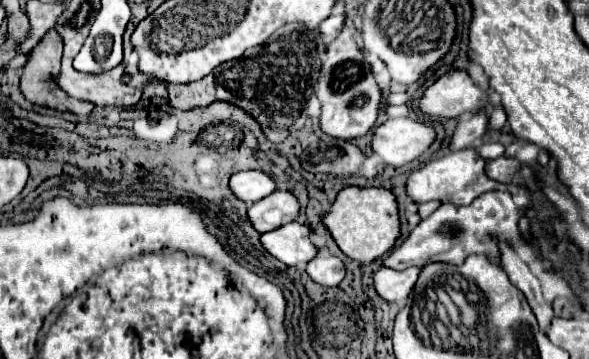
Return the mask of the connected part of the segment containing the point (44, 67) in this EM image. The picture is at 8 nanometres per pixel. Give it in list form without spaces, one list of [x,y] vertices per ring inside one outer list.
[[[50,31],[32,51],[30,51],[30,59],[22,71],[22,79],[20,79],[20,89],[22,93],[34,101],[34,103],[40,103],[40,105],[48,105],[48,107],[54,107],[54,109],[62,109],[62,111],[72,111],[76,115],[90,115],[92,109],[96,107],[94,103],[90,101],[82,101],[82,99],[72,99],[66,91],[62,91],[56,83],[56,75],[60,73],[60,59],[62,59],[62,49],[64,49],[64,43],[62,43],[62,37],[56,33],[56,31]]]

